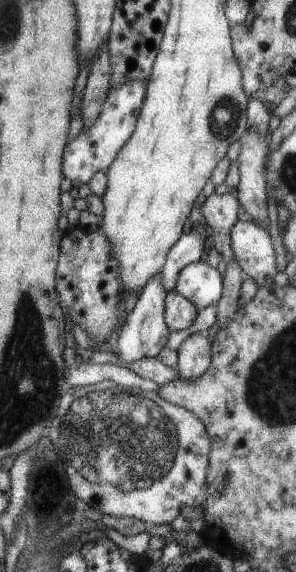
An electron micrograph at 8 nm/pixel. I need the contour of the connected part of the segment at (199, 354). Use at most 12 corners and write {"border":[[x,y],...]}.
{"border":[[211,333],[188,335],[177,349],[176,372],[194,380],[211,359]]}

